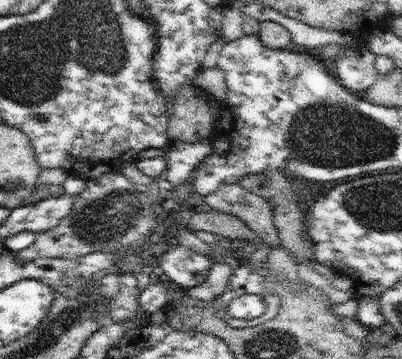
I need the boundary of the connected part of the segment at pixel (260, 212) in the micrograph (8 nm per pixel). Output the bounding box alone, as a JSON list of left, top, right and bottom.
[204,183,281,247]

